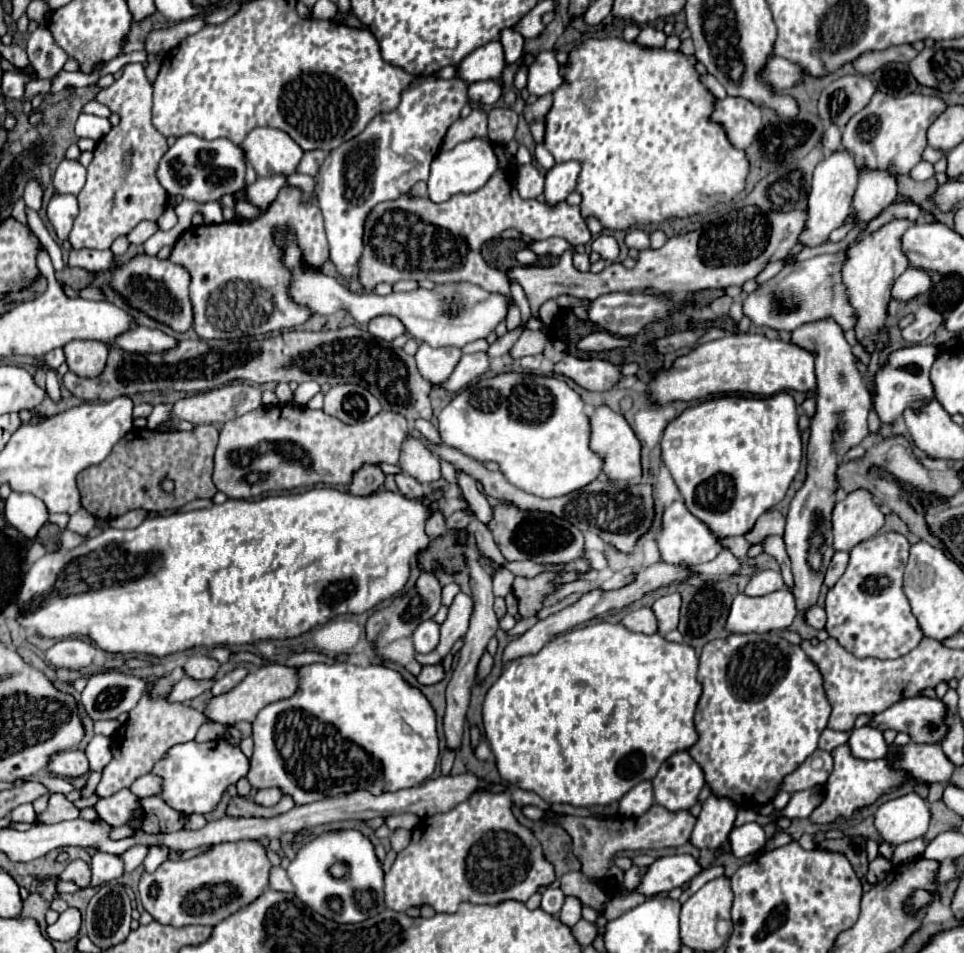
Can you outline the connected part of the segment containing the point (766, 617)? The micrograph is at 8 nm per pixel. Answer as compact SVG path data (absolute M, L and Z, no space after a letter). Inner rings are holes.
M778 590L760 598L738 594L726 618L728 632L772 632L786 630L798 614L794 596L788 590Z

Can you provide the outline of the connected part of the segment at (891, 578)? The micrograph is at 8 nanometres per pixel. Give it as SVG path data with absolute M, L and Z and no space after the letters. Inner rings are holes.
M896 532L878 534L860 542L850 550L846 572L826 594L826 632L856 658L900 658L922 640L922 630L902 592L908 548L908 540Z

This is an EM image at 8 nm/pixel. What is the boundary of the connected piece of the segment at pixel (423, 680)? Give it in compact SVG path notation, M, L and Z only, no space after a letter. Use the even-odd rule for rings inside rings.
M432 664L432 666L424 666L422 672L418 674L418 682L422 686L432 686L438 684L444 678L444 668L440 664Z

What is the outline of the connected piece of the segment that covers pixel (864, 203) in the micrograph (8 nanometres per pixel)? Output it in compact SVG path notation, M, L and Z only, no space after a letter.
M862 166L858 176L858 188L852 202L852 212L844 224L852 222L852 216L860 222L868 222L878 216L886 206L894 202L898 194L896 176L890 170L870 170Z

